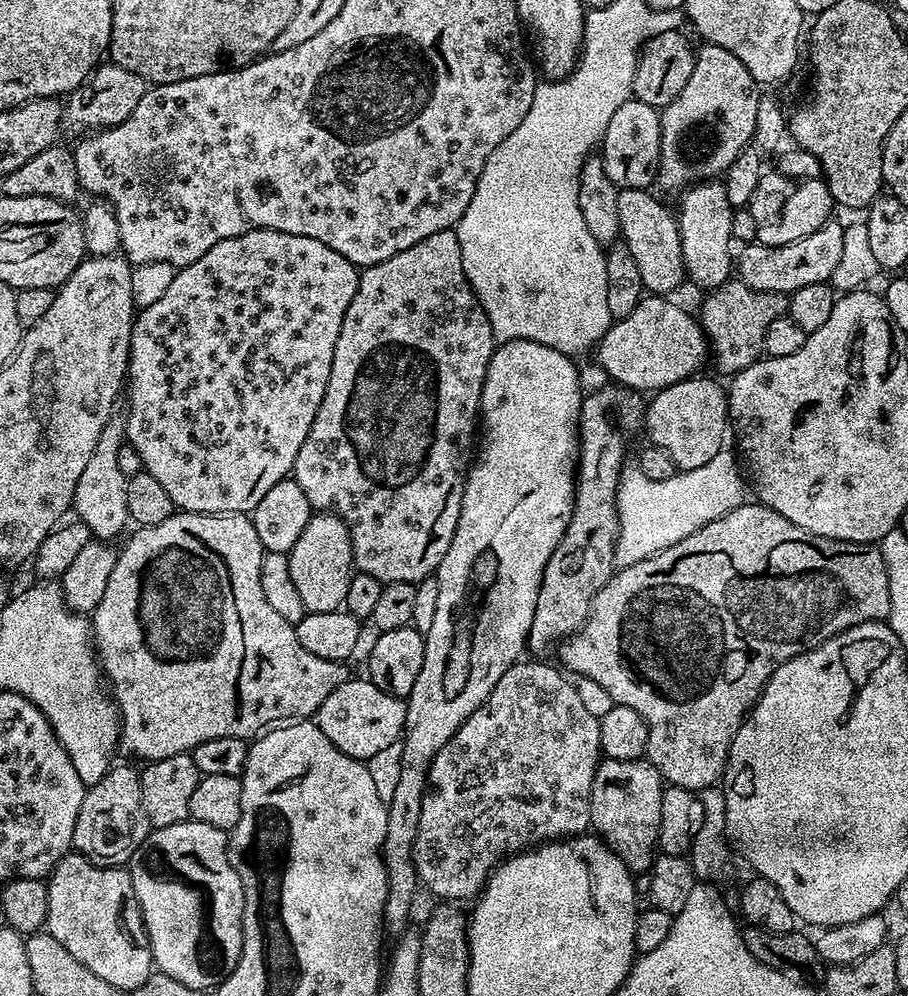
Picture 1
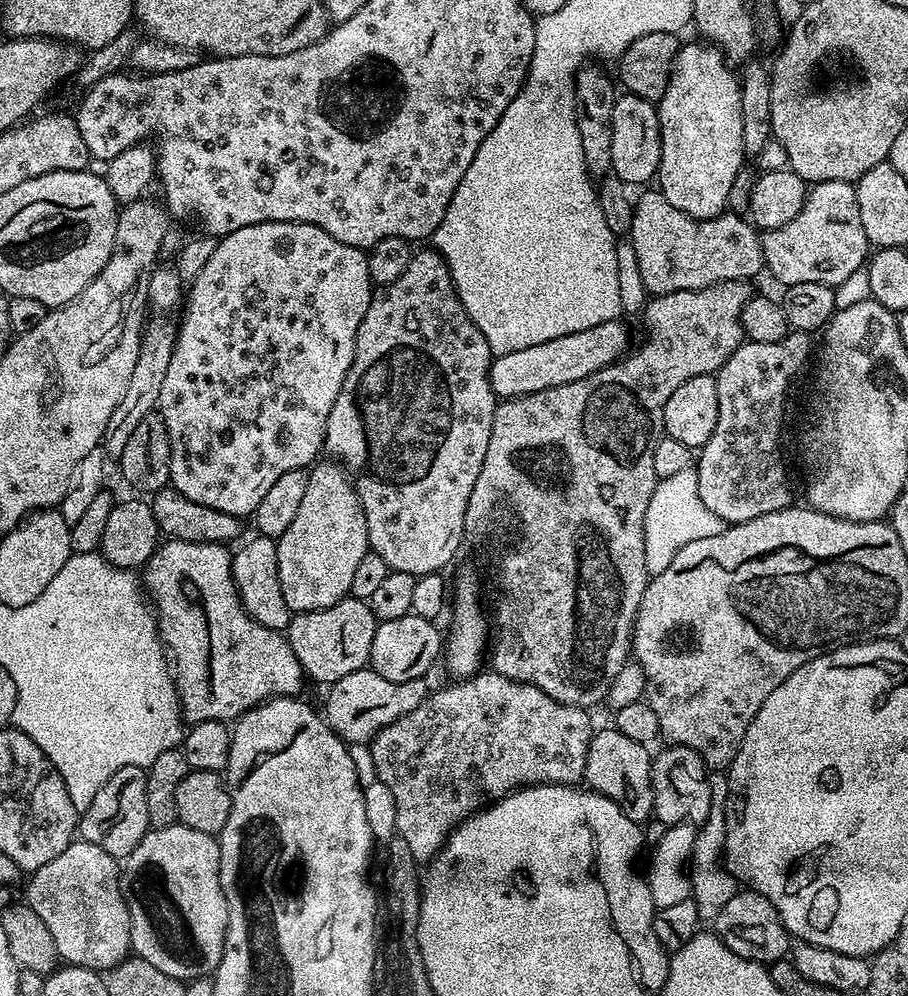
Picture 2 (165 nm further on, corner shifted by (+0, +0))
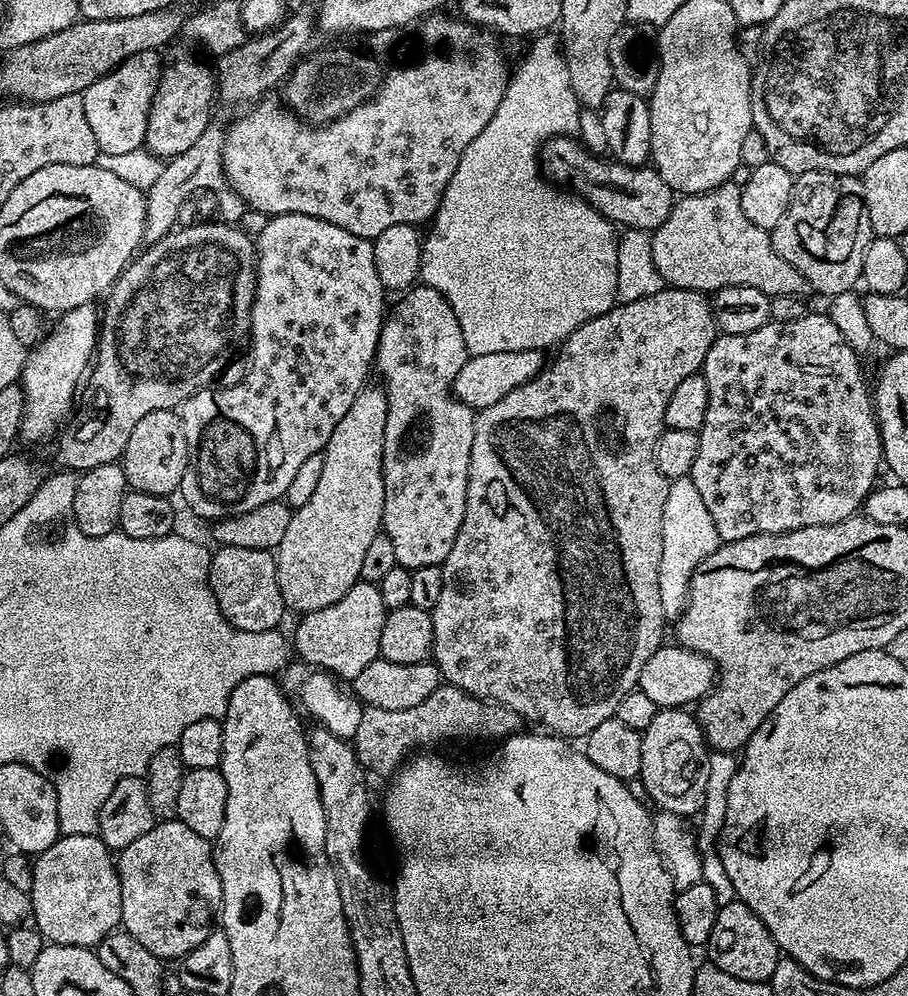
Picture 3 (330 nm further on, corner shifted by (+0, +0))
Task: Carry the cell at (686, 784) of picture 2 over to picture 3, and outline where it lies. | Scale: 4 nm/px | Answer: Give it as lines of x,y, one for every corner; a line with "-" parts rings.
684,708
659,709
654,722
650,722
650,726
646,726
642,733
640,745
642,766
638,780
644,783
648,791
647,799
652,799
659,811
672,811
687,818
695,817
704,804
707,775
710,773
710,749
699,720

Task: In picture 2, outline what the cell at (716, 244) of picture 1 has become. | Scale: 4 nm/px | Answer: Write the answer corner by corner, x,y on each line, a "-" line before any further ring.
681,43
676,61
672,64
670,82
666,94
658,102
660,113
660,171
658,190
670,202
678,206
682,214
690,214
695,220
709,220
727,209
730,186
740,170
745,167
746,157
742,142
742,98
737,73
714,44

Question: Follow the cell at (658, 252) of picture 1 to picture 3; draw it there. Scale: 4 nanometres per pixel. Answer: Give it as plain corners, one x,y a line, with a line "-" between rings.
734,183
719,184
709,192
699,192
693,196
681,195
675,201
670,214
662,226
651,233
654,266
661,275
665,285
674,288
685,288
705,294
715,294
726,286
754,286
762,290
769,298
774,296
798,296
805,291
806,281
782,254
778,254
772,245
769,229
754,226
742,210
741,187

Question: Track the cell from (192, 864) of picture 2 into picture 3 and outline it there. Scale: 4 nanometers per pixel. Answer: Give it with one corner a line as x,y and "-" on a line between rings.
162,820
153,823
150,830
146,830
146,834
142,834
142,838
130,842
130,846
119,849
118,852
118,871
120,874
120,885
122,886
122,928
134,938
138,938
138,942
142,942
142,946
146,946
146,950
150,950
150,954
159,956
165,962
179,961
181,956
190,954
190,950
194,950
194,946
198,946
198,942
202,942
206,937
214,931
212,924
212,915
217,915
218,909
222,904
222,886
220,885
220,875
216,869
214,859
213,845
206,839
202,838
202,834
194,834
194,830
190,830
190,826
186,826
181,820

